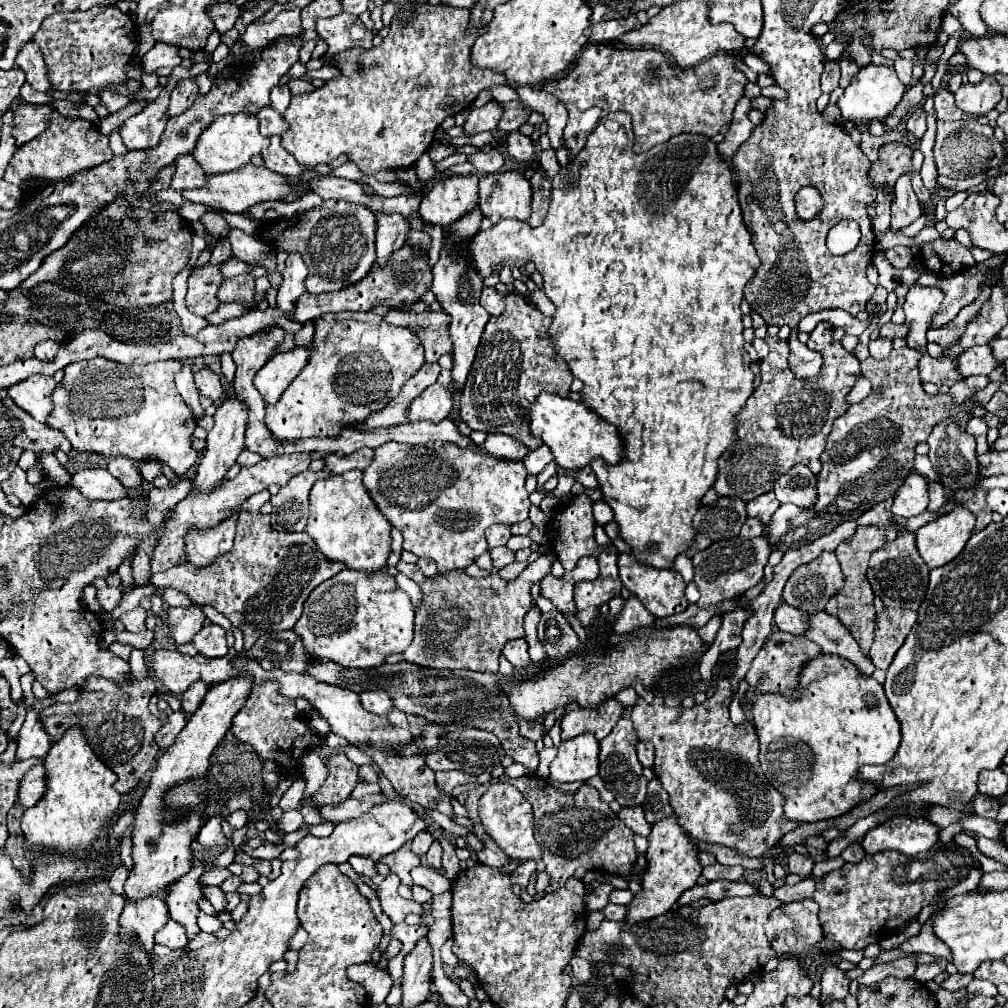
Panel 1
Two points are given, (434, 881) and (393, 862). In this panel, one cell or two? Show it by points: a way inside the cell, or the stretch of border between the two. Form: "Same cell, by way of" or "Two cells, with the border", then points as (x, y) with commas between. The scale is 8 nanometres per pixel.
Two cells, with the border (414, 886), (410, 872), (415, 867), (422, 865), (424, 862)

